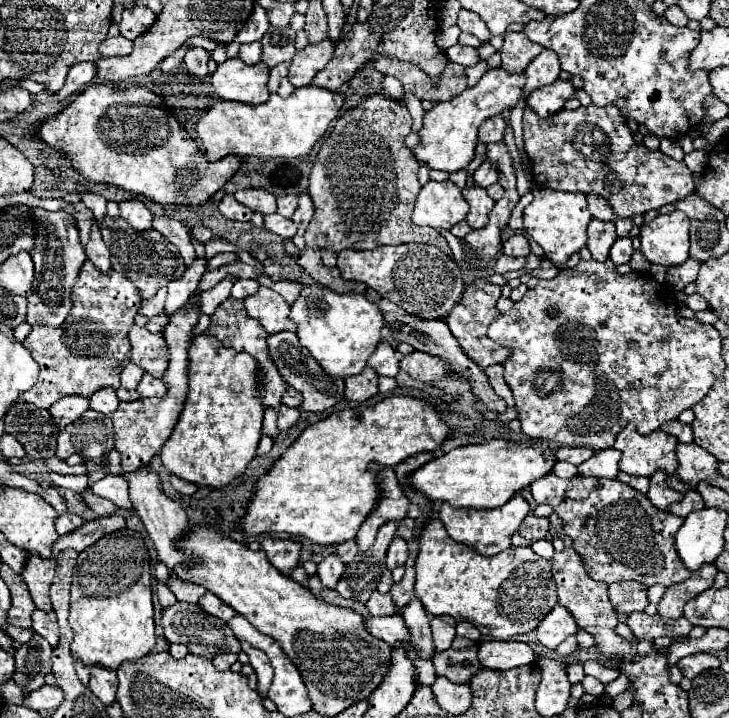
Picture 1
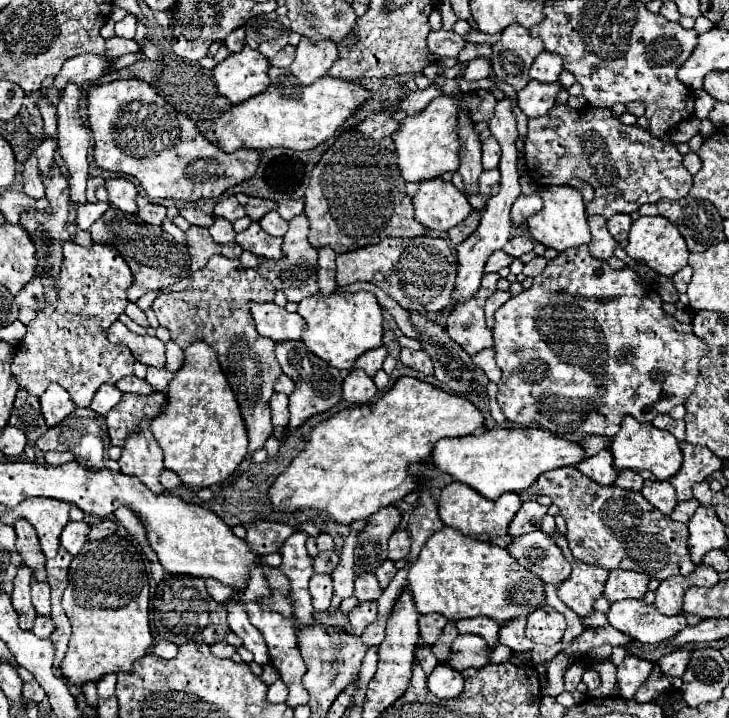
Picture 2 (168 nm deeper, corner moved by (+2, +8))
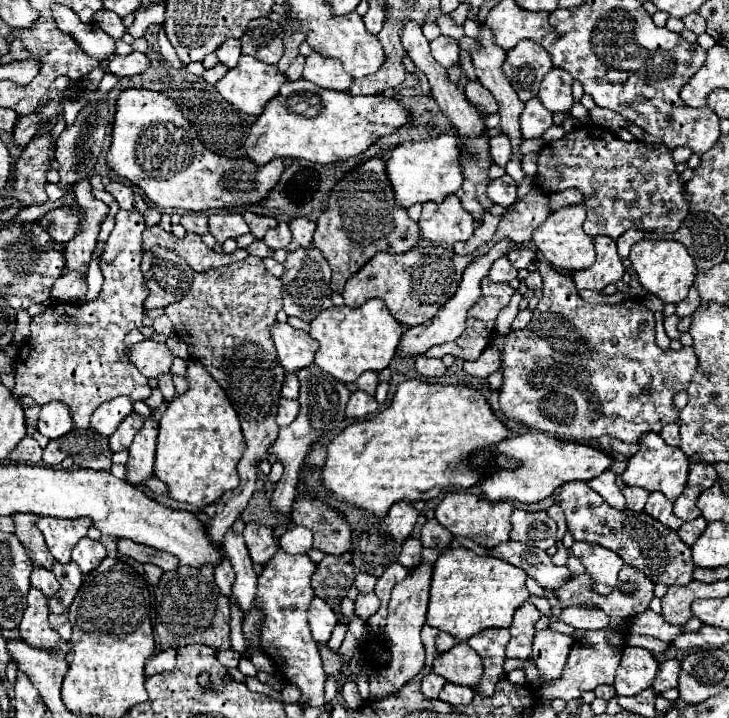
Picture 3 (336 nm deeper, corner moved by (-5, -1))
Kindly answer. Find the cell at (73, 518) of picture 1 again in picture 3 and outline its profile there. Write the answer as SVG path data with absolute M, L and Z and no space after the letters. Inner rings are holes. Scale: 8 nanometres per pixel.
M82 537L78 541L78 545L72 549L72 561L80 567L80 571L86 575L90 573L94 567L98 567L98 563L106 557L106 549L100 541L94 541L90 537Z

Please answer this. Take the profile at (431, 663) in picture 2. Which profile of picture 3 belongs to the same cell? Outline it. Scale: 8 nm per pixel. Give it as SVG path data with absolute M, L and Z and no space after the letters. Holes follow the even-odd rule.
M428 673L424 679L422 679L422 693L430 699L438 699L438 693L442 689L442 685L446 683L446 679L442 679L442 675L438 673Z

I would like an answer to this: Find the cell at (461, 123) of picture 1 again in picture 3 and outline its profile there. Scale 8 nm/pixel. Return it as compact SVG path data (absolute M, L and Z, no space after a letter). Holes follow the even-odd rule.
M452 131L440 133L426 141L406 141L396 145L386 161L386 173L396 191L396 199L402 207L426 201L442 201L446 195L456 193L462 187L462 167L460 167L460 145Z

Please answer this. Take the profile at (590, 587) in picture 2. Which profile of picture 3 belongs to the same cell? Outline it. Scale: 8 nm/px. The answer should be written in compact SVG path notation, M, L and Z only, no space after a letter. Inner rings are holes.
M574 543L570 551L574 557L582 561L586 573L594 579L594 583L604 583L604 585L618 583L618 571L622 569L624 563L614 551L590 543Z

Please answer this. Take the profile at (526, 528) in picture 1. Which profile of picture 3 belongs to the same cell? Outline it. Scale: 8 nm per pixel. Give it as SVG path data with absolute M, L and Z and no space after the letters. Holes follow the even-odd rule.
M516 509L510 521L514 525L510 533L512 541L522 541L542 549L548 549L556 543L556 521L546 511L530 513Z

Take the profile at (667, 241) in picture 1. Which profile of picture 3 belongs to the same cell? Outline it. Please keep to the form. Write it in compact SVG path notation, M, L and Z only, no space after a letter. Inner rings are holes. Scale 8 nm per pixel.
M642 239L634 243L628 259L634 271L638 273L638 281L642 283L644 289L648 289L648 293L660 297L666 303L678 303L686 299L688 289L692 287L692 281L694 281L696 263L690 259L682 243L668 241L668 239Z

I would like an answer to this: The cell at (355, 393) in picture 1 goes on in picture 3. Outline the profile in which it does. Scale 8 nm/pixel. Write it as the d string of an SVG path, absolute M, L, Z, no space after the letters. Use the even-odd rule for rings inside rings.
M354 391L348 407L346 407L346 415L348 417L366 417L370 413L374 413L378 409L378 401L374 395L368 395L366 391Z

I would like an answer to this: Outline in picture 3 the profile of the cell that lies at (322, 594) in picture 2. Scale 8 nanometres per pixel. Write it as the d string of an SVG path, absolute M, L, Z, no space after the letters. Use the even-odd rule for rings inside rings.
M314 597L312 603L310 603L308 621L310 621L312 635L314 635L314 639L316 639L318 643L328 643L330 633L332 633L334 625L338 623L334 611L330 609L330 605L328 605L326 601L322 601L320 597Z

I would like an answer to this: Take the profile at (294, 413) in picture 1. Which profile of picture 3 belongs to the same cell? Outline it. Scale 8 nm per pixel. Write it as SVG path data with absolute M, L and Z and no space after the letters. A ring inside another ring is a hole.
M282 399L280 405L278 405L278 415L276 415L276 423L280 427L286 427L294 421L294 417L298 415L298 401L292 399L292 401L286 401Z

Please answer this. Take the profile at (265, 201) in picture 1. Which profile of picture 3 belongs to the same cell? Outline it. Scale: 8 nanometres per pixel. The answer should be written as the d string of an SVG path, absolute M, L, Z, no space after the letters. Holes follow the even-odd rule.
M244 211L244 219L246 219L246 223L250 225L250 233L252 233L256 239L262 239L264 233L266 233L270 227L276 227L276 225L278 225L276 219L264 217L264 215L256 215L256 213L250 213L250 211Z

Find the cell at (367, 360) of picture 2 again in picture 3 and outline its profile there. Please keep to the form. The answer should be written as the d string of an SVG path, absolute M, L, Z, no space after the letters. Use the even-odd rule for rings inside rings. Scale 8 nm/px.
M366 371L366 373L362 373L354 383L350 383L348 387L350 387L350 391L356 391L356 387L358 387L358 389L362 389L362 391L374 395L378 383L380 383L378 373L376 373L376 371Z

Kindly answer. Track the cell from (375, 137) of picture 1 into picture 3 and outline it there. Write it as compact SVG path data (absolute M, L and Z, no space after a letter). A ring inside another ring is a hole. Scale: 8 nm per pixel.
M372 157L352 167L330 191L326 205L328 207L320 213L316 221L312 243L324 253L332 269L334 291L342 291L346 279L352 277L376 253L404 253L418 245L420 227L408 217L408 211L398 205L382 157ZM334 195L336 203L332 203Z

